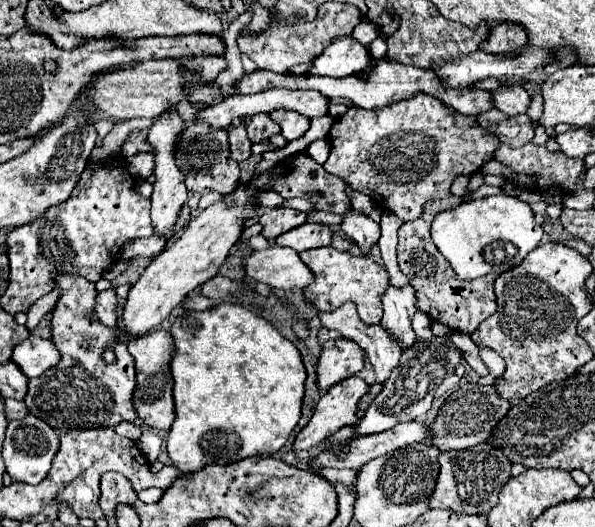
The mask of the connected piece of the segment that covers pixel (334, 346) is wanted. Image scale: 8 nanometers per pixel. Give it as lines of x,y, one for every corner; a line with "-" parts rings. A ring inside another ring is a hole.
346,338
330,340
324,344
322,356
318,358
316,384
324,394
334,384
360,372
362,366
364,366
364,354
356,342
350,342

